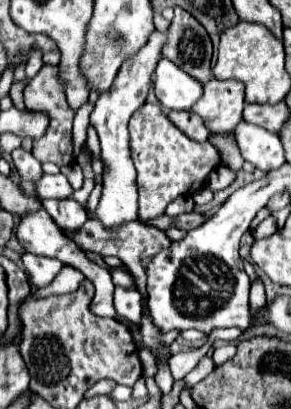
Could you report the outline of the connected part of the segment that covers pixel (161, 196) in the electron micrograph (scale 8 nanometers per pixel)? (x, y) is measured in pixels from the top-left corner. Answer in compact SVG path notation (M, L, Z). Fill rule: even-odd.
M144 104L130 118L130 156L132 156L132 162L138 172L138 206L140 206L138 216L142 220L150 220L150 218L164 214L166 206L174 198L178 198L182 194L192 194L192 192L204 188L208 182L208 174L220 166L218 150L210 142L200 144L200 142L190 140L182 130L178 130L170 122L170 118L162 112L162 106L158 106L158 104Z

